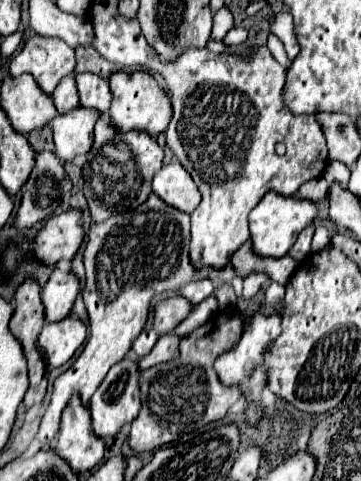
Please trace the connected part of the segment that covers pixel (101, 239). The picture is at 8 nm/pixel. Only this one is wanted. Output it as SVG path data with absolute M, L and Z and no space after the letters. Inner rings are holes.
M150 194L148 200L132 212L116 214L90 226L90 236L84 248L86 282L82 288L82 300L92 322L90 338L76 362L54 382L50 406L36 434L42 448L56 440L60 432L60 416L70 398L78 394L82 404L88 406L108 370L128 354L130 342L146 324L152 296L176 292L186 282L202 278L202 274L194 274L194 266L190 266L190 260L186 258L188 242L190 216L166 206L156 194Z

